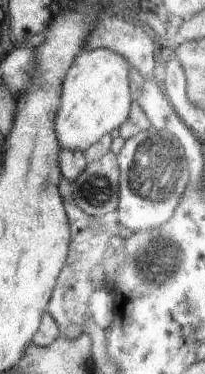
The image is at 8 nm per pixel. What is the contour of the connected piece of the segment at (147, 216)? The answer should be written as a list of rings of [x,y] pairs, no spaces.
[[[149,128],[126,140],[116,157],[119,166],[118,225],[133,232],[158,230],[174,214],[189,183],[183,148],[165,131]]]

